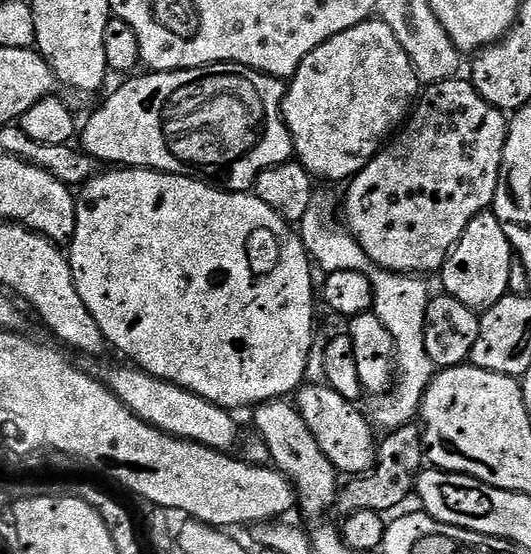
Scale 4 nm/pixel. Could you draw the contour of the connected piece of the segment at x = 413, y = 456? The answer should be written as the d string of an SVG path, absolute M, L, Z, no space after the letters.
M410 423L388 432L384 437L378 446L377 462L373 468L366 474L348 478L348 482L340 486L333 506L333 511L340 516L339 518L346 519L361 510L388 513L387 511L399 506L408 496L412 496L417 475L425 461L422 428L418 424Z

